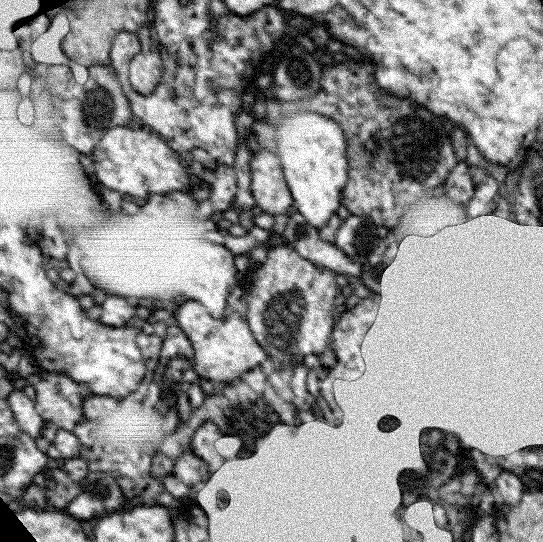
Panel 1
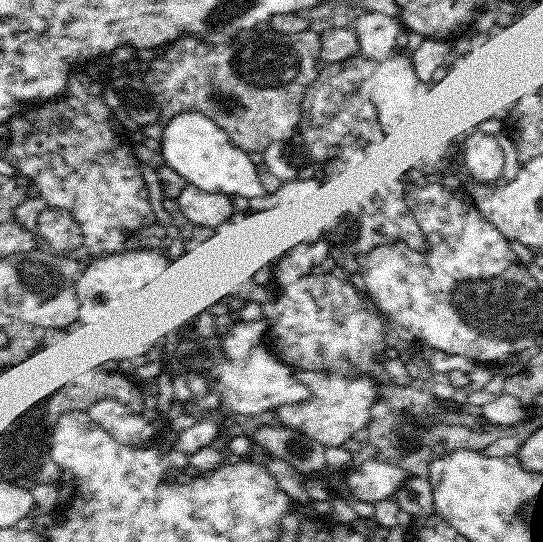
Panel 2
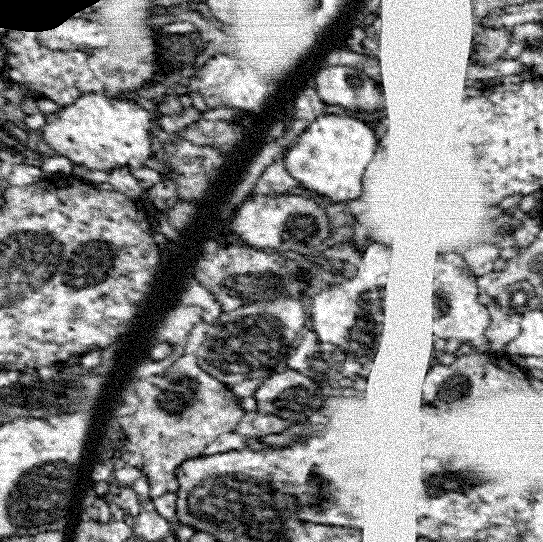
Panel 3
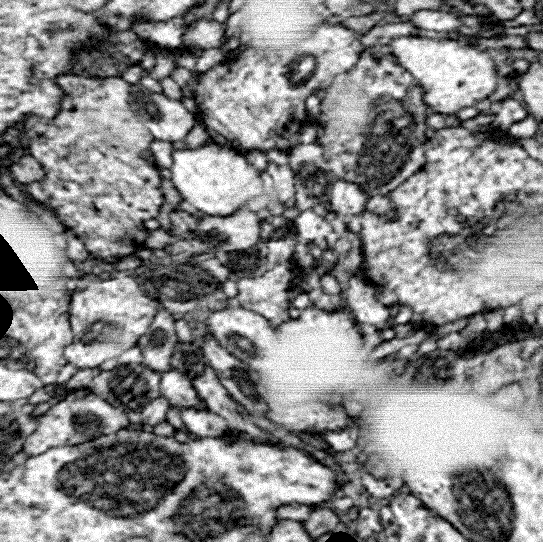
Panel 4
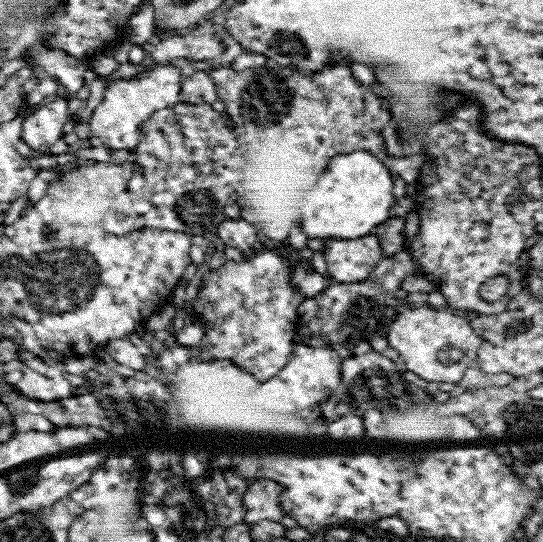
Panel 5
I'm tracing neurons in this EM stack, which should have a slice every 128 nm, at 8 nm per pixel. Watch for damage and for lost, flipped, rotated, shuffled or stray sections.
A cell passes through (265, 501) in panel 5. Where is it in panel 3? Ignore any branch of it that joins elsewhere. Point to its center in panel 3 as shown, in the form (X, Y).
(149, 524)

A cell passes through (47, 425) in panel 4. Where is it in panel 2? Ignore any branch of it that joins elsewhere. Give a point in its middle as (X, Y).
(119, 422)

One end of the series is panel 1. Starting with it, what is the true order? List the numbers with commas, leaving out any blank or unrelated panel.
1, 2, 5, 4, 3

